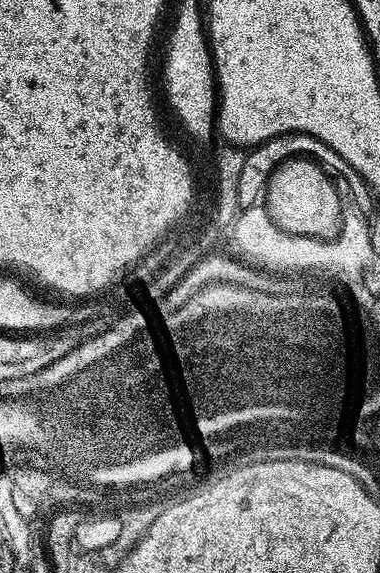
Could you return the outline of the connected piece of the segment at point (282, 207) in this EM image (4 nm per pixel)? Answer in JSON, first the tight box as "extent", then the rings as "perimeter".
{"extent":[264,159,344,241],"perimeter":[[[295,159],[281,165],[266,184],[264,206],[276,227],[294,236],[315,237],[320,241],[328,241],[337,237],[342,230],[344,202],[339,196],[336,185],[331,183],[330,176],[322,170],[320,164],[312,161]]]}

